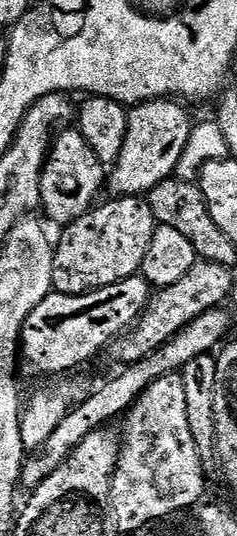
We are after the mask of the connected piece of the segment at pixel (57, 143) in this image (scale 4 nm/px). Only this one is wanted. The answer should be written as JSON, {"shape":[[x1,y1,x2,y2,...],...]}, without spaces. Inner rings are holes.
{"shape":[[76,129,65,131,54,138,49,158,45,161,41,178,41,207,55,222,68,225,92,211,98,202,97,194,107,183,107,167,95,157,95,149],[97,199,97,200,96,200]]}

